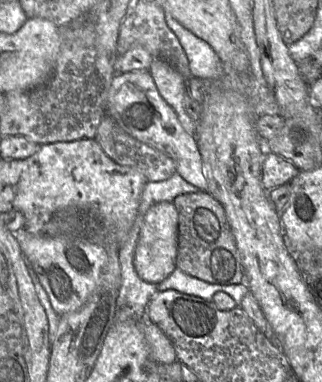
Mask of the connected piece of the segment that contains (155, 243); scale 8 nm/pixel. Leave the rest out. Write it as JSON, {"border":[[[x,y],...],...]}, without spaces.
{"border":[[[173,202],[154,204],[144,215],[143,225],[135,250],[134,267],[141,279],[158,284],[175,268],[178,248],[178,212]]]}

